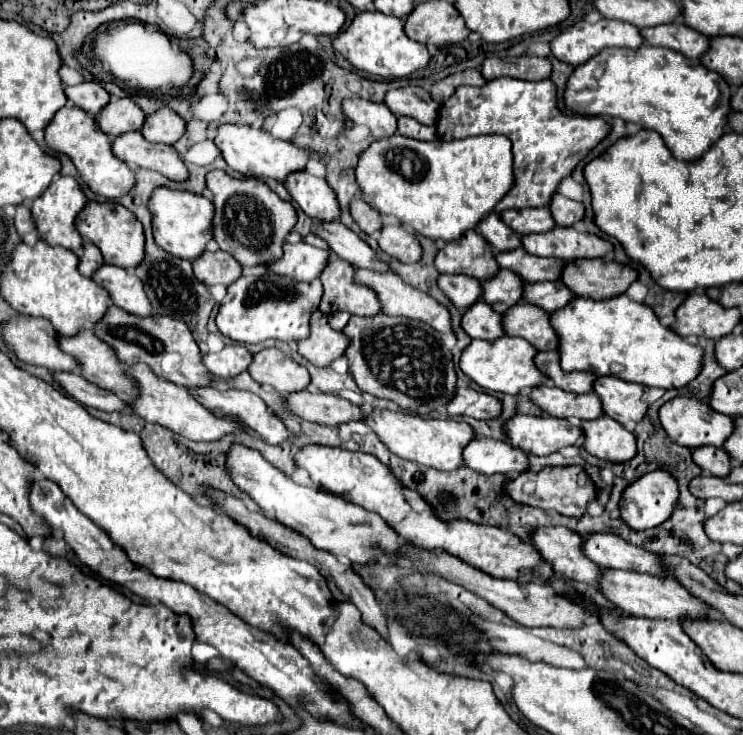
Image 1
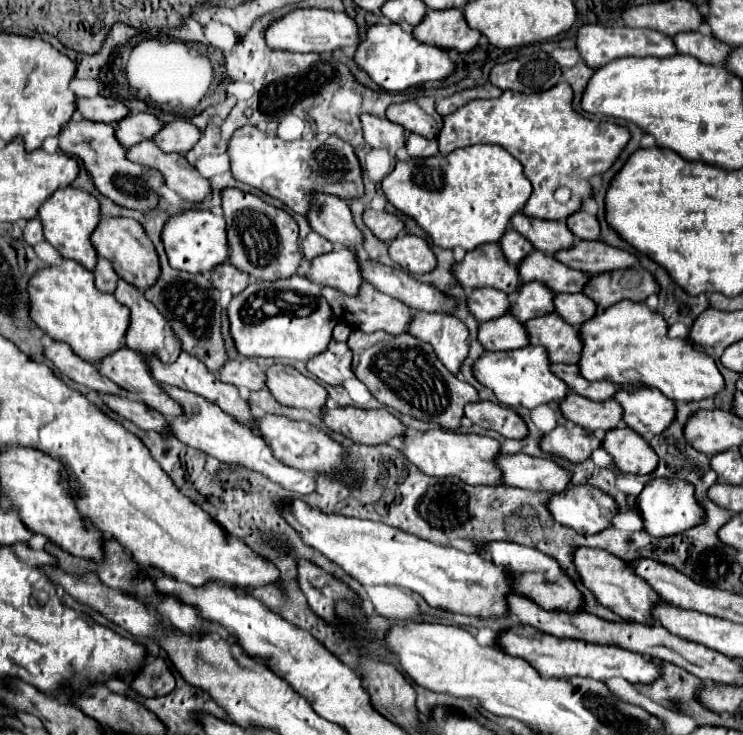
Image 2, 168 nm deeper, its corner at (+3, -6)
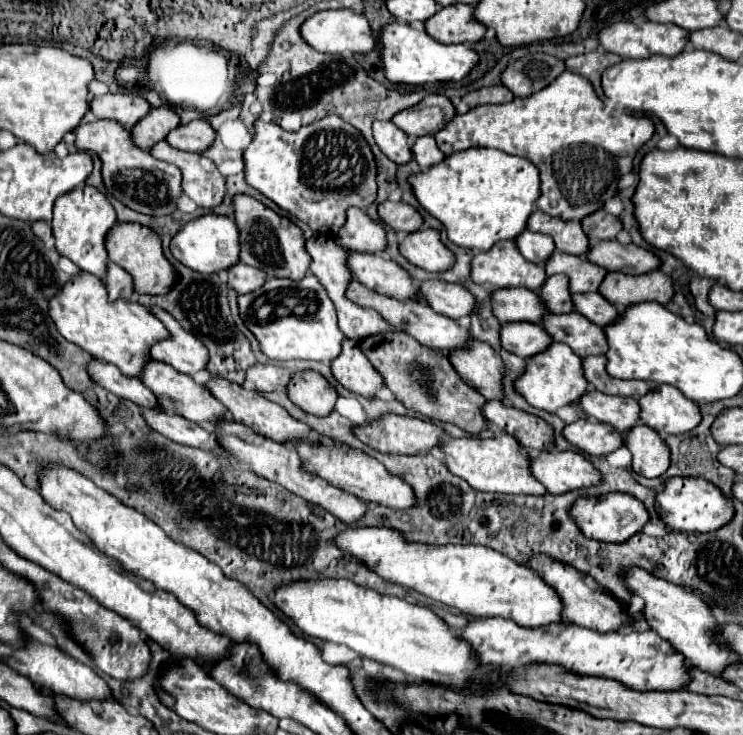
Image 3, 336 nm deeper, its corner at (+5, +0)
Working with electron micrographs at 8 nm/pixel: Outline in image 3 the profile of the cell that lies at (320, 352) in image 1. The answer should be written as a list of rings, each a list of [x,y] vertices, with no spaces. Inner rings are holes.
[[[342,341],[342,353],[330,363],[336,381],[358,395],[372,397],[382,387],[380,373],[372,367],[356,341]]]

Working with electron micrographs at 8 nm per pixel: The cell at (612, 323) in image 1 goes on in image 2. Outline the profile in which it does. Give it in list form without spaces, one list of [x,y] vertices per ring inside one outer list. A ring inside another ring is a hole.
[[[620,301],[580,327],[584,351],[580,371],[592,381],[614,381],[618,385],[656,387],[672,401],[702,401],[724,391],[726,383],[714,359],[694,349],[686,339],[670,339],[664,317],[646,303]]]

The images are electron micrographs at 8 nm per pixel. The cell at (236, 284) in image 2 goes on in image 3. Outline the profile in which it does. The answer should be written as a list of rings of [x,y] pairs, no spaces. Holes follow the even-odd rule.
[[[234,263],[228,269],[228,285],[232,289],[236,289],[240,295],[250,293],[250,291],[262,287],[264,281],[266,281],[266,273],[262,273],[256,267],[244,265],[244,263]]]

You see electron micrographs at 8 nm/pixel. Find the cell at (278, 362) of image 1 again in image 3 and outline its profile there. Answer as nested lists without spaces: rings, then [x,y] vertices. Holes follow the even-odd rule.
[[[304,371],[292,375],[286,393],[294,405],[312,415],[328,415],[338,399],[336,389],[316,371]]]

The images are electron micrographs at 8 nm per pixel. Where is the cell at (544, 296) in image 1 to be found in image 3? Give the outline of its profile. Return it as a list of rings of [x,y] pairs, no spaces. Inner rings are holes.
[[[574,293],[572,303],[580,315],[584,315],[586,319],[590,319],[592,323],[600,327],[610,325],[618,317],[616,307],[608,299],[604,299],[600,293],[582,293],[582,295]]]

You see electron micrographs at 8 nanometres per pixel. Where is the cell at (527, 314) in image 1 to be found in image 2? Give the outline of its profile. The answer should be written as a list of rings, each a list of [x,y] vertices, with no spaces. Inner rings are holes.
[[[550,313],[544,317],[530,319],[526,323],[530,343],[548,349],[552,363],[578,363],[582,355],[580,331],[560,319],[560,315]]]

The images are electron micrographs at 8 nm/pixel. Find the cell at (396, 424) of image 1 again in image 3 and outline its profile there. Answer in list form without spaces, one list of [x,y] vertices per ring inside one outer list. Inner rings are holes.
[[[510,435],[480,439],[480,437],[448,437],[438,445],[444,453],[444,463],[450,471],[462,479],[466,479],[478,491],[490,493],[526,493],[526,495],[542,495],[546,489],[530,475],[530,459],[518,451],[518,441]]]

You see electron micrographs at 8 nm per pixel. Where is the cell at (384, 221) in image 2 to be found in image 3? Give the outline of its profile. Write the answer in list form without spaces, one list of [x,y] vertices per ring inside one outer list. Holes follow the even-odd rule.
[[[384,201],[378,205],[378,215],[380,219],[392,227],[394,231],[404,231],[404,233],[412,233],[422,225],[422,217],[420,213],[406,205],[406,203],[392,203],[392,201]]]

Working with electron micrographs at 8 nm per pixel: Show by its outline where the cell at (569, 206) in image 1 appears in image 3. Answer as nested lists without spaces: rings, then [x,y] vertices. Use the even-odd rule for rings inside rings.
[[[598,209],[598,213],[592,213],[590,217],[584,217],[582,221],[582,229],[588,235],[590,243],[598,243],[604,239],[614,239],[618,235],[618,231],[622,229],[622,223],[618,221],[618,217]]]

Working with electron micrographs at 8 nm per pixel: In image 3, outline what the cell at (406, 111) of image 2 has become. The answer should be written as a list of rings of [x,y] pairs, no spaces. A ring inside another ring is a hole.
[[[438,93],[424,97],[412,109],[404,109],[392,117],[392,123],[398,125],[408,137],[416,139],[422,135],[436,135],[444,125],[454,117],[452,103]]]

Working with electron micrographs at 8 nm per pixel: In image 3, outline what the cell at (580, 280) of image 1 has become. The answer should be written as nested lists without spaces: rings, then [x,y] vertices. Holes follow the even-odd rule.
[[[660,269],[642,275],[610,271],[606,273],[600,285],[600,293],[610,303],[614,303],[618,311],[624,311],[628,305],[642,303],[642,301],[658,301],[666,305],[672,299],[674,289],[670,277],[664,275]]]

